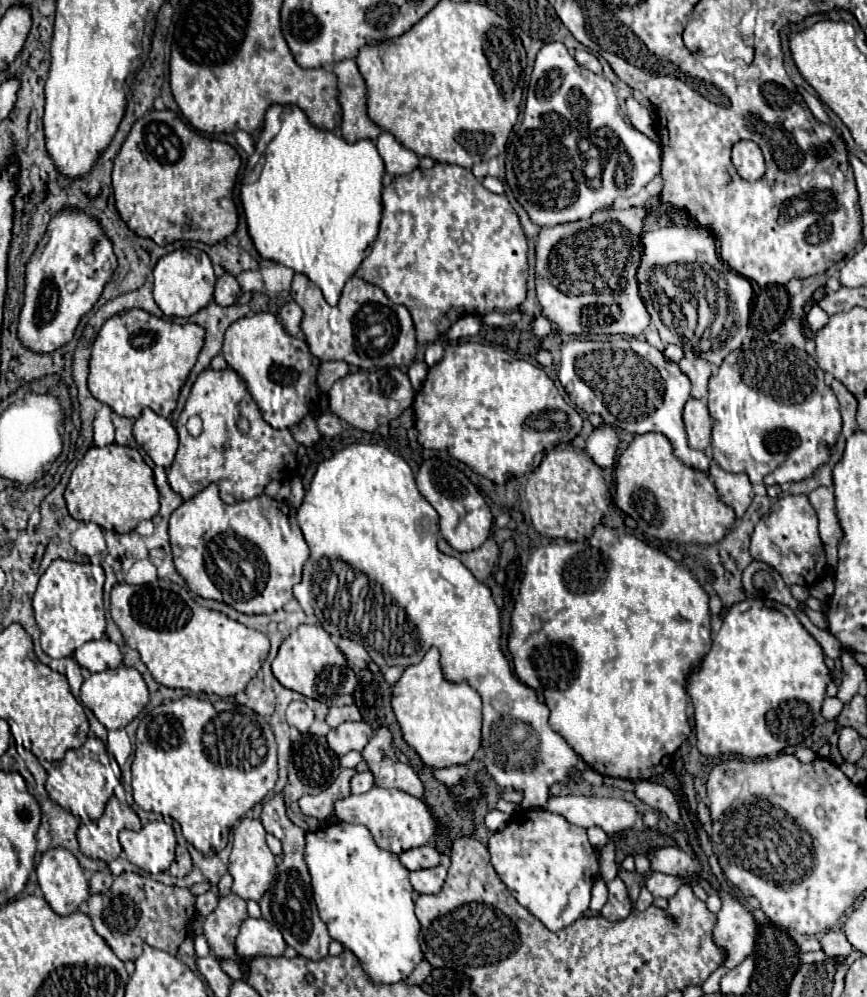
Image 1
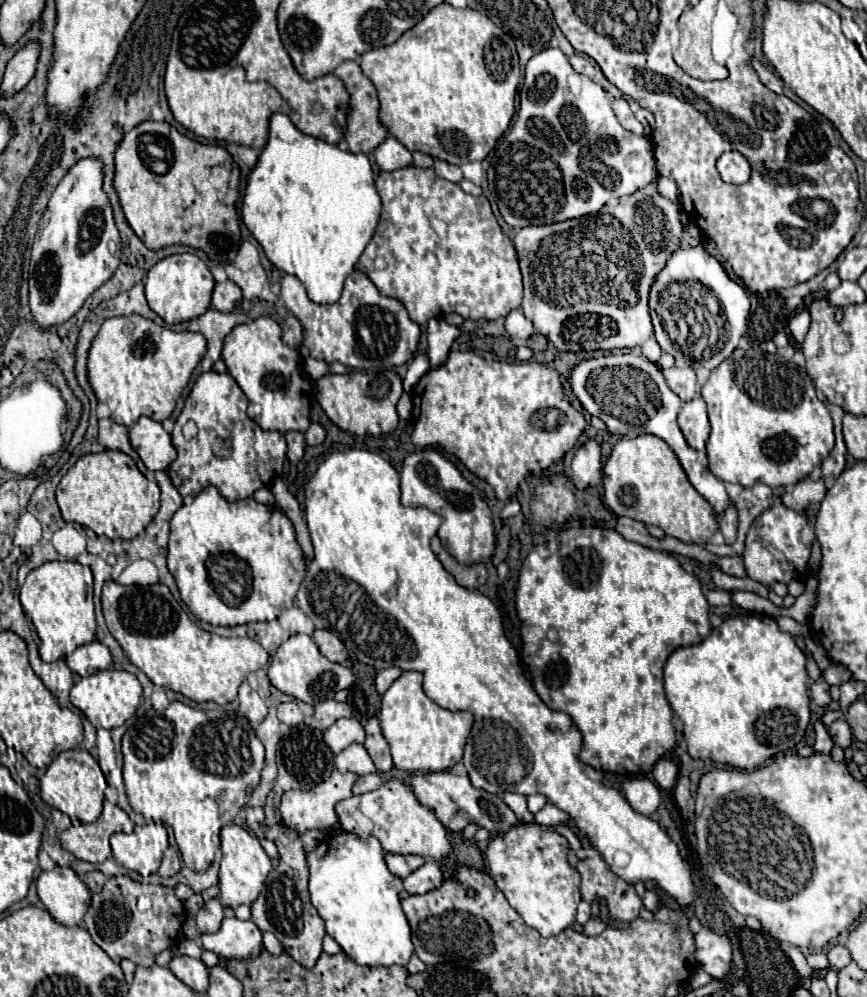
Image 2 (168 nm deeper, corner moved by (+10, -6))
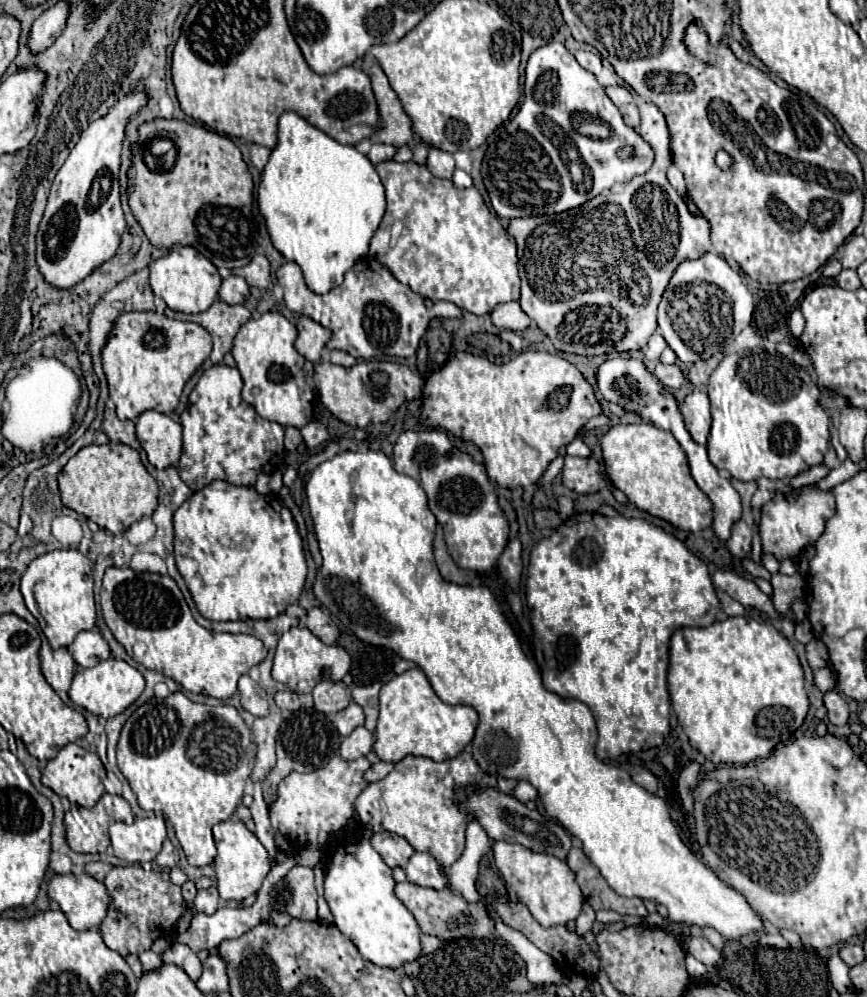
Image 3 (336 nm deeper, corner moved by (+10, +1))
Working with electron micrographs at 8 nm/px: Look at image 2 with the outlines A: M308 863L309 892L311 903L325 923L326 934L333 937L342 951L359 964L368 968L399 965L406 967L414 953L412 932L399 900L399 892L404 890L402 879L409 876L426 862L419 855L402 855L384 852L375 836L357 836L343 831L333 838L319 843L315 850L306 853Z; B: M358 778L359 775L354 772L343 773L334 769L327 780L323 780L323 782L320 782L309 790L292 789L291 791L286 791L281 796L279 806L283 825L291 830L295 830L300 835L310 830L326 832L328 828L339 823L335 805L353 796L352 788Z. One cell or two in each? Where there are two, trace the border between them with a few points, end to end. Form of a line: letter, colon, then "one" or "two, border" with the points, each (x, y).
A: two, border (384, 852), (384, 864), (394, 875), (401, 879)
B: one

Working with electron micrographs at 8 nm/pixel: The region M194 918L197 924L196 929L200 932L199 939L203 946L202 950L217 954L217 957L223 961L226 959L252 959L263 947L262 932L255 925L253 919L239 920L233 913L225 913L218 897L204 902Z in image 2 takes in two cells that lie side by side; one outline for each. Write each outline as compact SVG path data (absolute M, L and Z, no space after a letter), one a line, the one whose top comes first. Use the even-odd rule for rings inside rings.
M218 897L209 899L208 902L202 904L199 911L197 911L197 915L194 917L197 924L196 929L199 930L198 932L200 933L217 932L225 914Z
M226 913L217 932L200 933L202 950L217 954L221 960L252 959L262 945L262 932L253 919L239 920L233 913Z

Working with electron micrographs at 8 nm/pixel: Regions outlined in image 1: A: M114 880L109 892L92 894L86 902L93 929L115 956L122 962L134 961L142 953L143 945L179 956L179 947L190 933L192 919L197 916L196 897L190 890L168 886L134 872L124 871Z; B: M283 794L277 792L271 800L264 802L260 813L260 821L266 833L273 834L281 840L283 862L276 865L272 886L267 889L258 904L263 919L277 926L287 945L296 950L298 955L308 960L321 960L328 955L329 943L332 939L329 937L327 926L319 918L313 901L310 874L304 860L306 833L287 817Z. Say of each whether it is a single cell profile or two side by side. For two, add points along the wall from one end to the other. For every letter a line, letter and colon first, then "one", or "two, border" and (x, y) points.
A: one
B: one

